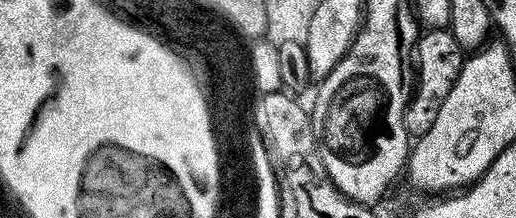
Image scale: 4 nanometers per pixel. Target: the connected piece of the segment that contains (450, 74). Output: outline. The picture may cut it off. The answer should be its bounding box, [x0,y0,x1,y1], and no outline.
[405,28,464,136]

